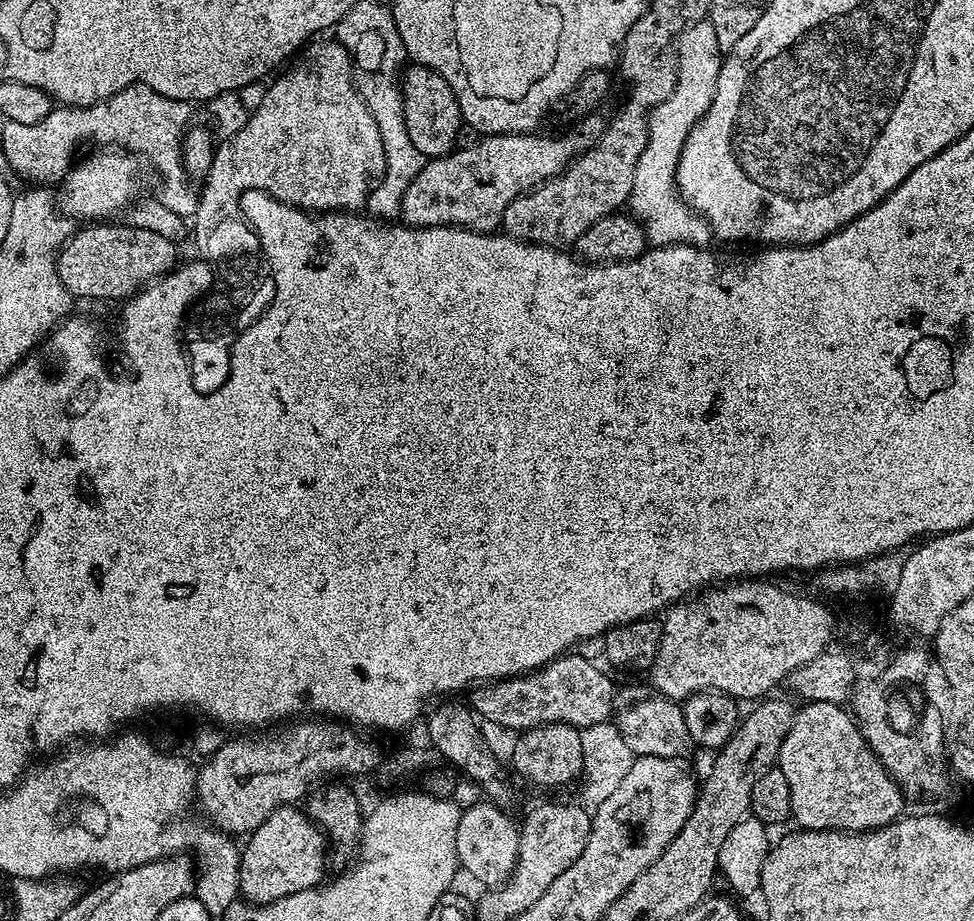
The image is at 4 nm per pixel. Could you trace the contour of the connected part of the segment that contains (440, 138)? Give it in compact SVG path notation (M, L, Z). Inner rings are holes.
M412 62L403 69L400 93L404 103L406 130L410 133L410 142L418 146L418 150L425 158L447 156L456 147L455 135L458 134L462 117L454 90L450 90L446 78L442 78L434 70Z

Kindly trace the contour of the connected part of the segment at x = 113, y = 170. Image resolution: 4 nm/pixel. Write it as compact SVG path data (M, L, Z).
M96 150L93 156L86 157L81 164L79 161L63 181L64 193L58 196L58 204L64 215L69 218L81 216L84 222L119 217L116 215L120 211L123 213L138 196L135 163L137 161L123 150Z

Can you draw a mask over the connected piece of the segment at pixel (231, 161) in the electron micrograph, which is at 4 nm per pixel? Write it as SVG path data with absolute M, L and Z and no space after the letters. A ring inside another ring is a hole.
M320 38L315 42L309 43L295 57L294 63L296 65L293 68L285 67L267 85L262 104L258 110L250 113L246 126L242 126L242 130L238 130L238 134L227 137L223 141L224 144L221 143L217 147L214 158L212 159L212 168L203 181L203 184L205 183L204 189L202 188L202 191L199 193L200 200L232 200L232 196L241 196L246 190L258 189L259 192L268 192L279 202L288 204L293 208L301 208L304 211L320 214L339 211L356 212L367 205L368 196L372 193L376 181L384 175L384 167L386 166L386 154L382 146L382 134L378 134L378 122L374 122L374 114L370 114L366 102L358 94L356 83L352 80L352 57L342 47L339 40L335 38L329 38L329 40L324 39L328 38Z

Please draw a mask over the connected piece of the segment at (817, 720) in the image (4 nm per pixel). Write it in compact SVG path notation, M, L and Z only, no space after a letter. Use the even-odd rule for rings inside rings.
M808 702L800 707L795 709L778 757L790 785L792 820L804 830L846 833L871 832L899 820L905 811L905 793L864 741L853 713L834 702Z

